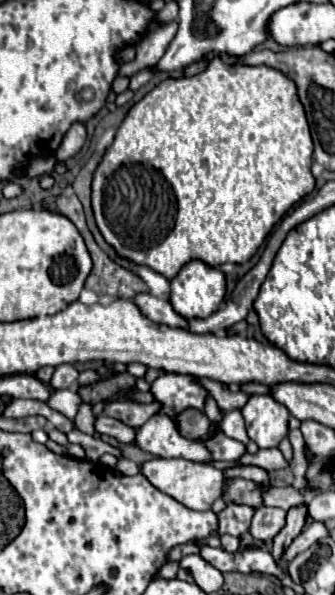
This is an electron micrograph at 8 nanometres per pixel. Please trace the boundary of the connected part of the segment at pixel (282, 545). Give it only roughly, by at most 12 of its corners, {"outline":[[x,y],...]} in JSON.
{"outline":[[306,506],[290,508],[286,526],[278,532],[272,556],[278,564],[282,552],[302,532]]}

